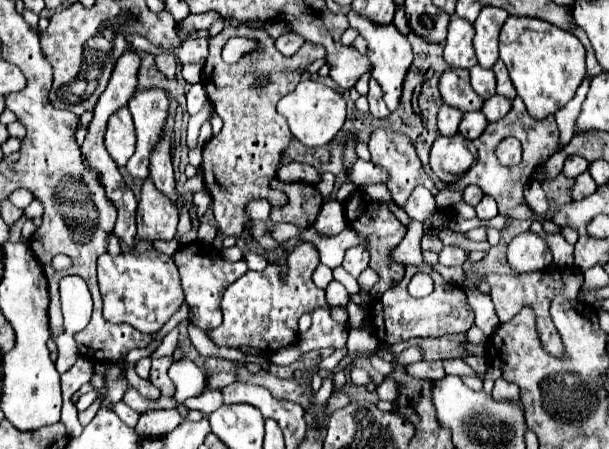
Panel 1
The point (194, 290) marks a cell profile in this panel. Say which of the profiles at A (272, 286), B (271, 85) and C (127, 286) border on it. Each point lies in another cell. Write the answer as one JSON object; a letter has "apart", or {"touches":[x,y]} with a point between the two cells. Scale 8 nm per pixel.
{"A":{"touches":[221,300]},"B":{"touches":[215,247]},"C":{"touches":[179,278]}}

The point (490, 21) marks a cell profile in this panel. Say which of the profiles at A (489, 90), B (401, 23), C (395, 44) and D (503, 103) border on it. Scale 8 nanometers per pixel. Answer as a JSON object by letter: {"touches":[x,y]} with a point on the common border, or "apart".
{"A":{"touches":[484,67]},"B":"apart","C":"apart","D":"apart"}

